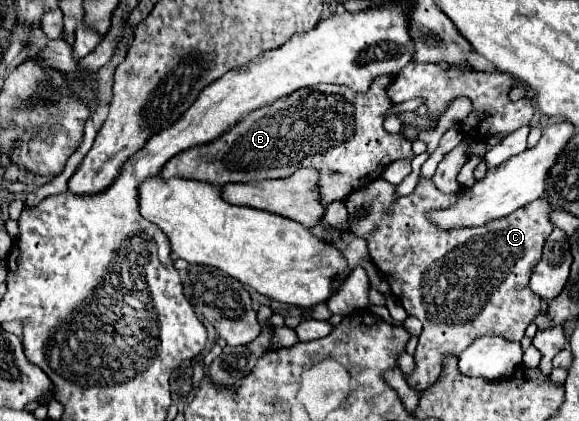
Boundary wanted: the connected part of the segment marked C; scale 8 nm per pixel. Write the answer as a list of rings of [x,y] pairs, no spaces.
[[[419,177],[415,191],[405,197],[399,197],[395,185],[385,179],[375,179],[347,197],[349,233],[367,241],[371,261],[387,279],[391,293],[403,305],[407,315],[413,315],[423,323],[423,333],[415,351],[417,369],[411,377],[407,377],[407,383],[415,391],[431,387],[443,371],[445,357],[459,357],[461,351],[465,351],[477,337],[497,335],[507,341],[521,341],[527,325],[541,311],[541,297],[529,289],[529,277],[537,261],[541,261],[545,239],[553,231],[553,221],[549,219],[553,209],[549,201],[537,199],[509,217],[487,221],[483,227],[441,229],[427,219],[427,213],[449,209],[449,205],[455,205],[461,195],[461,189],[451,195],[441,193],[429,177]]]

